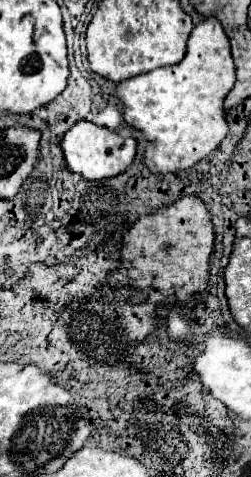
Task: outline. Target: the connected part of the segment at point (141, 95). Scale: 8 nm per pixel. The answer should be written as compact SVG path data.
M207 16L195 24L185 58L165 70L151 70L117 84L117 96L123 102L123 118L139 128L149 144L145 164L151 172L177 172L195 166L207 158L229 134L225 120L225 96L235 84L235 62L227 34L217 18Z

